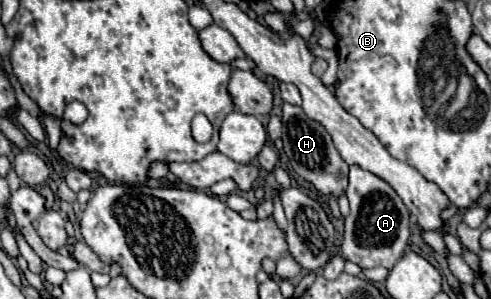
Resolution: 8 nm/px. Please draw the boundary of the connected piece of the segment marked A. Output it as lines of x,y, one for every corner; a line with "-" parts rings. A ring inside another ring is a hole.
355,165
349,167
347,199
351,211
345,217
341,243
343,259
357,263
361,269
375,265
391,269
403,257
411,235
411,213
407,211
405,203
399,199
399,195
387,181

